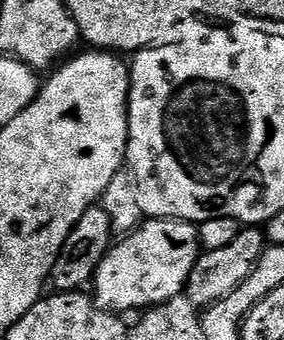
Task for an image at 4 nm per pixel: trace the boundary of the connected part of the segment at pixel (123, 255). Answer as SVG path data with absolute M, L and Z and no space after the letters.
M178 218L146 220L118 241L111 245L92 279L92 297L103 310L142 312L185 291L186 281L200 253L195 223L182 222Z

